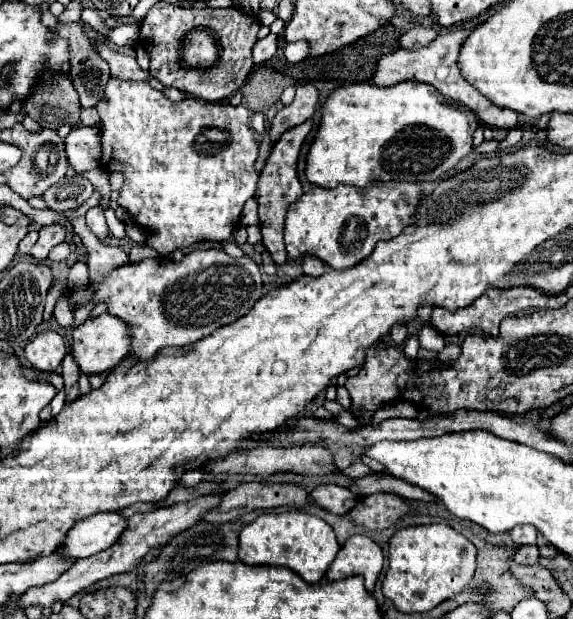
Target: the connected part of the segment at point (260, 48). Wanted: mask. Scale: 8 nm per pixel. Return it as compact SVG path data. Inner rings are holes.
M268 34L266 38L260 38L252 50L254 54L254 62L260 64L260 62L266 62L270 60L278 50L278 36L276 34Z

